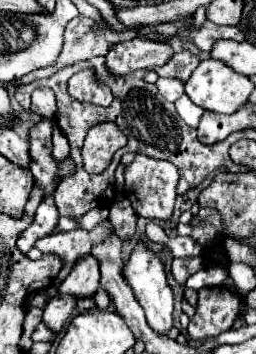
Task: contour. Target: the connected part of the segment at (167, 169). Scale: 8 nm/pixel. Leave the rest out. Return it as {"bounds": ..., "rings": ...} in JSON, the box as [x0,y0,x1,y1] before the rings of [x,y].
{"bounds":[126,155,178,221],"rings":[[[136,155],[136,159],[126,165],[126,195],[134,205],[134,211],[140,217],[148,217],[148,219],[162,219],[168,221],[172,217],[174,211],[174,201],[176,201],[176,185],[178,185],[178,167],[174,167],[168,161],[160,161],[160,159],[152,159],[146,155]]]}

